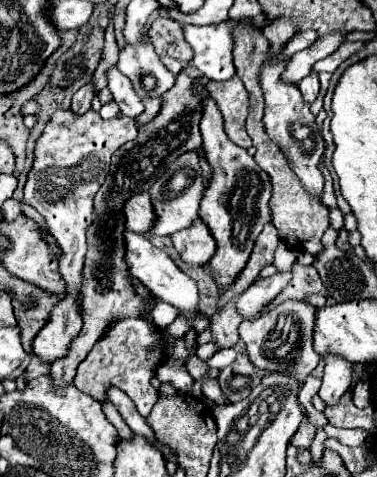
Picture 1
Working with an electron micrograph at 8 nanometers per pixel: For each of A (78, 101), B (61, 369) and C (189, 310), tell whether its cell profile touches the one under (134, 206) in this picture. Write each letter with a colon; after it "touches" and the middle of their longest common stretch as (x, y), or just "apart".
A: apart
B: touches (123, 206)
C: touches (135, 232)

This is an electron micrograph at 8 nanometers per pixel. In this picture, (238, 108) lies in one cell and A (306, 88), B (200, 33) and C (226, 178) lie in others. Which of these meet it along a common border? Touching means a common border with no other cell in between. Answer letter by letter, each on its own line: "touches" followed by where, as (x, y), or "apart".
A: apart
B: touches (222, 80)
C: touches (223, 118)

